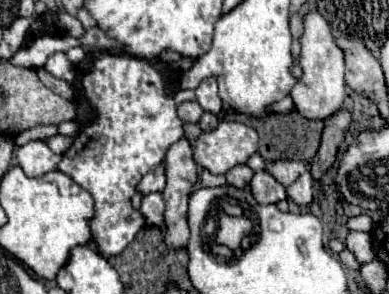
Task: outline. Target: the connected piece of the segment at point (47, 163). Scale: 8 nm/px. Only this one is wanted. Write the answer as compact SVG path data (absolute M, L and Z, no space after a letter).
M32 140L18 148L18 164L28 176L44 176L46 172L52 172L58 168L62 156L54 154L50 146L42 140Z

